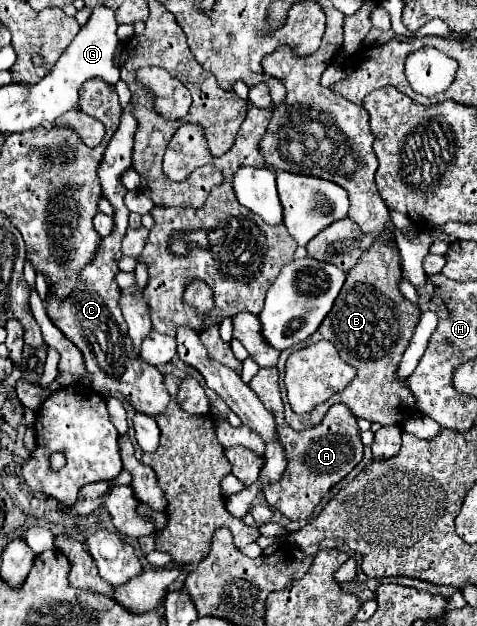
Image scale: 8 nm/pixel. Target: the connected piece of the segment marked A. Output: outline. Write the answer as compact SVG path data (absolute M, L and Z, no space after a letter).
M276 367L260 369L250 381L250 389L258 395L264 407L268 407L272 415L276 415L276 435L280 443L284 443L284 449L288 451L288 475L264 487L262 493L266 497L266 503L272 509L284 513L288 519L308 519L314 513L314 507L320 503L320 499L362 461L364 445L360 441L356 417L346 405L332 405L322 423L318 423L312 429L294 431L284 421L284 405L280 397Z

